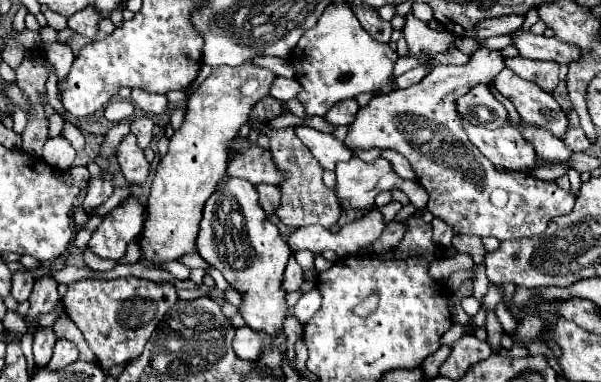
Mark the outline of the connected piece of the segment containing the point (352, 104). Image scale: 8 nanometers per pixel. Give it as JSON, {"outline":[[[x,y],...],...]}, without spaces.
{"outline":[[[345,99],[345,101],[341,101],[341,103],[335,103],[335,105],[327,111],[325,119],[327,119],[329,123],[333,123],[333,125],[347,125],[347,123],[351,123],[351,121],[355,119],[357,111],[359,111],[357,101],[355,101],[355,99]]]}

